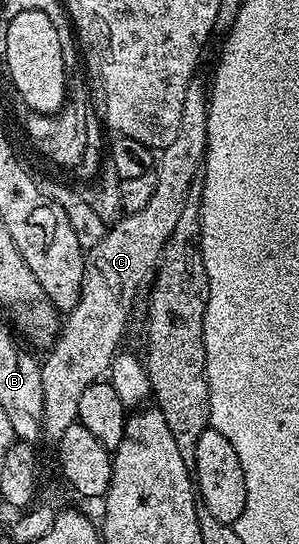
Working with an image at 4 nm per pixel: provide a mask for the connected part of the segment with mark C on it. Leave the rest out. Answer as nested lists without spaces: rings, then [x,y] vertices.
[[[194,76],[187,84],[187,96],[183,96],[183,120],[179,120],[179,133],[175,140],[160,151],[155,162],[155,192],[151,200],[139,212],[125,214],[117,223],[110,225],[105,231],[105,238],[98,242],[93,250],[85,255],[85,271],[83,272],[83,288],[75,308],[68,311],[66,320],[60,327],[57,341],[53,343],[49,354],[41,362],[41,379],[43,380],[43,416],[41,429],[44,437],[56,440],[67,432],[77,422],[79,399],[85,389],[93,382],[104,379],[113,364],[113,359],[119,353],[117,345],[129,326],[129,317],[133,314],[133,301],[137,298],[137,289],[141,281],[148,279],[154,271],[157,259],[161,257],[163,244],[167,244],[167,236],[175,232],[175,223],[183,212],[183,204],[187,204],[187,192],[193,182],[198,181],[205,164],[205,149],[207,148],[207,116],[209,115],[209,96],[207,86],[200,82],[200,77]]]

